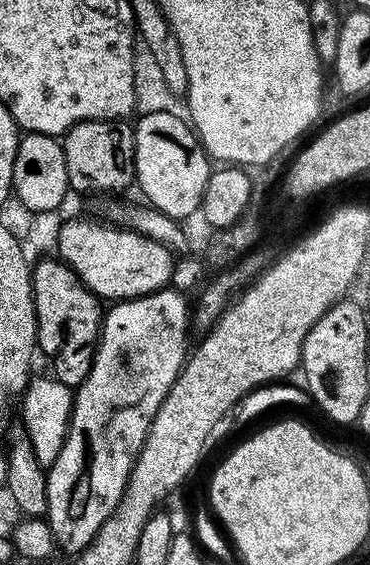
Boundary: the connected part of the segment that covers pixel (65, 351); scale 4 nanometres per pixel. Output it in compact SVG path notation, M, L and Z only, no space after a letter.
M56 256L32 267L33 303L37 313L37 345L53 365L52 377L76 388L93 367L93 352L101 337L103 302L77 279L71 267Z

